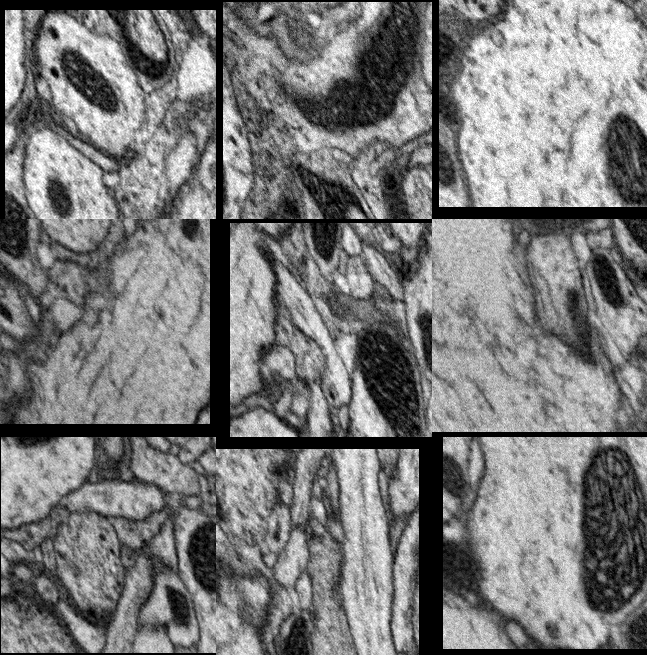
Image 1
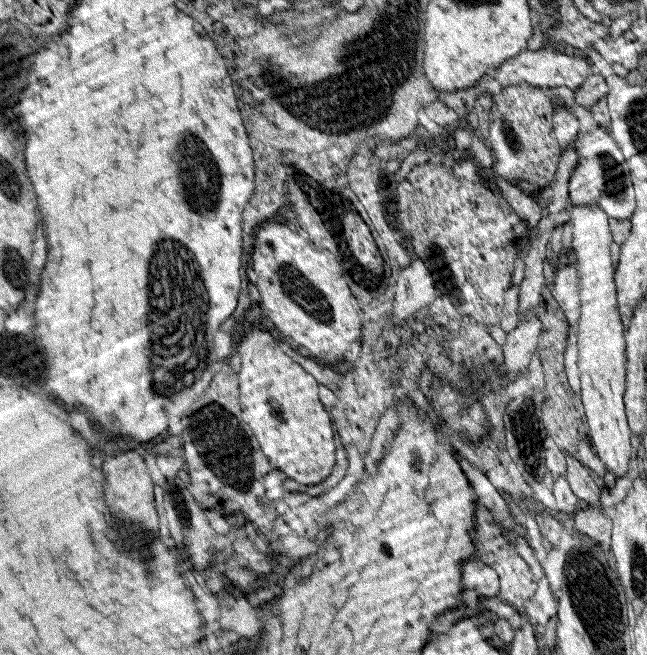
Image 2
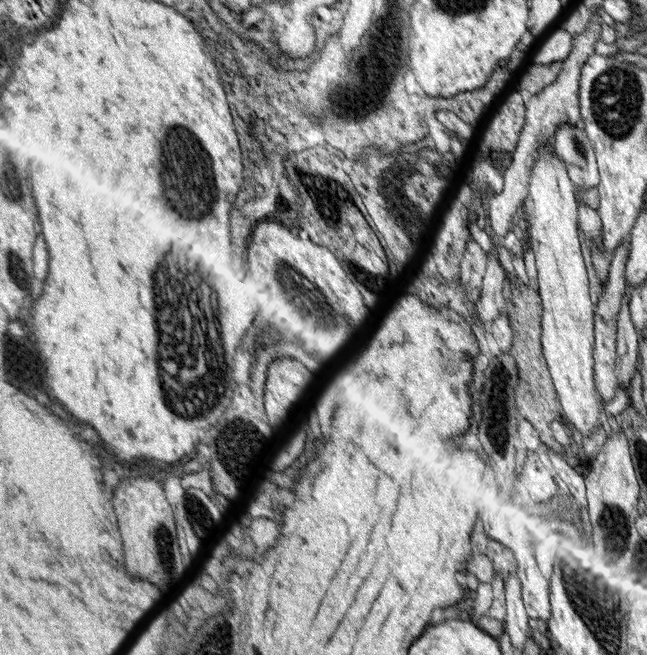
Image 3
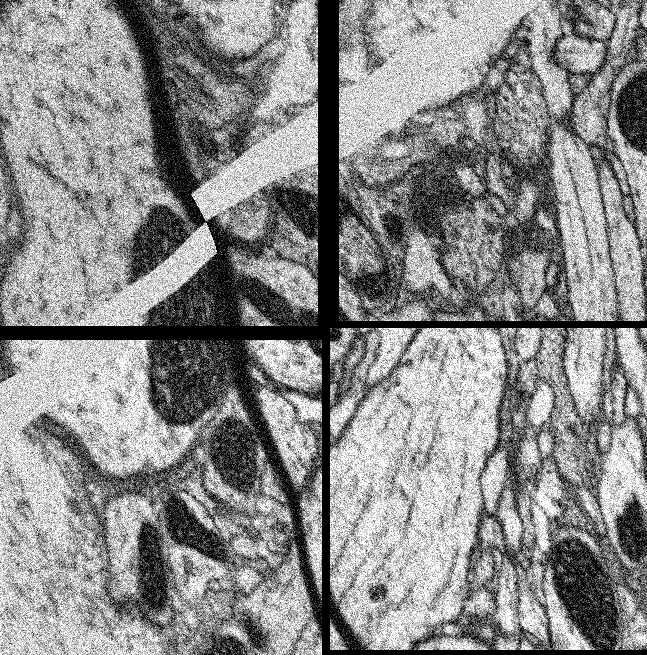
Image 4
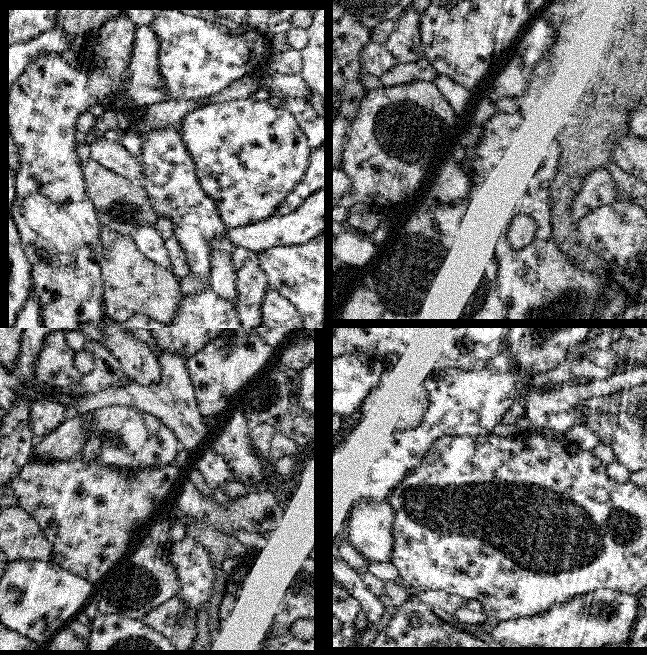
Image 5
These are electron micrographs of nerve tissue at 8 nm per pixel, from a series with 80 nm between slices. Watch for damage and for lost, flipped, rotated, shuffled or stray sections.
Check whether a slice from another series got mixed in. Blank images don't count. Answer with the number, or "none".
5

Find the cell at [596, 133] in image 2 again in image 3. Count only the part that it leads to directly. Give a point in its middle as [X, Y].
[572, 144]

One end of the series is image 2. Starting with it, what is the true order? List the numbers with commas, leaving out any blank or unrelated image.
2, 1, 3, 4

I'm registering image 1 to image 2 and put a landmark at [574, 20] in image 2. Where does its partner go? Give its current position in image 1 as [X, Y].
[143, 454]

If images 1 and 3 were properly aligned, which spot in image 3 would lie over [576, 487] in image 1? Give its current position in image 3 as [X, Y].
[151, 287]

